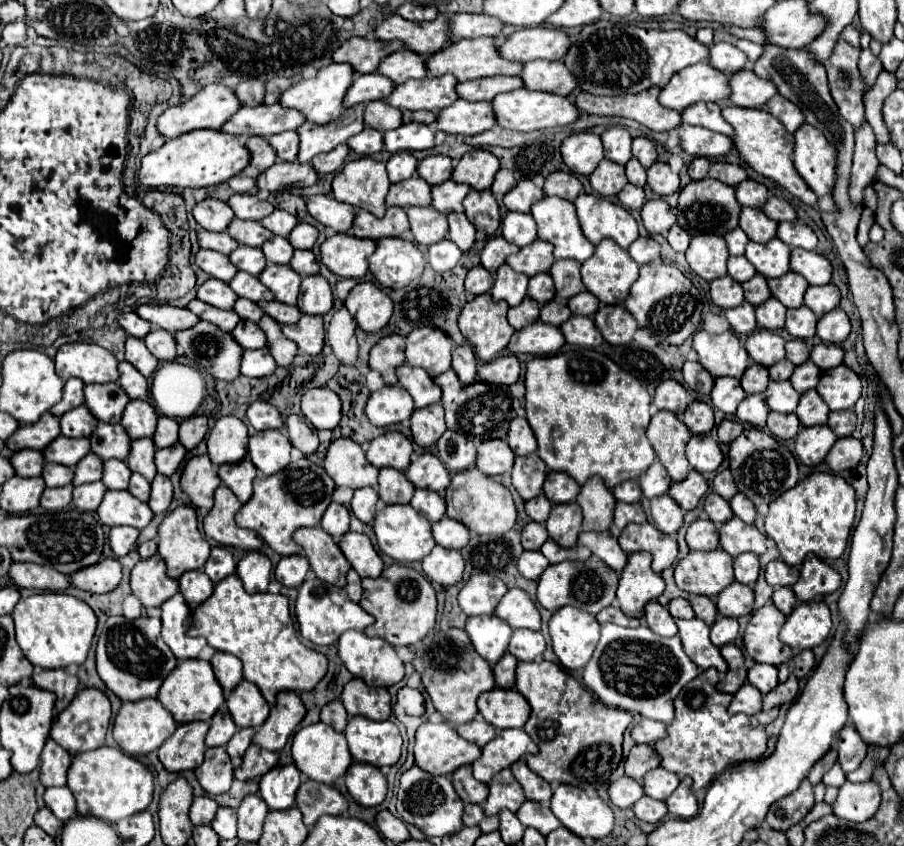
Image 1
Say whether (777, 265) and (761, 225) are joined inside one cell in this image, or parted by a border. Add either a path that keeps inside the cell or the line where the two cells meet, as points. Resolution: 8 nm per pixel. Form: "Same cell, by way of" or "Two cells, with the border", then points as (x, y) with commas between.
Two cells, with the border (749, 241), (757, 242), (760, 244), (766, 244), (766, 242), (769, 242), (770, 240), (772, 240), (772, 238), (777, 237)

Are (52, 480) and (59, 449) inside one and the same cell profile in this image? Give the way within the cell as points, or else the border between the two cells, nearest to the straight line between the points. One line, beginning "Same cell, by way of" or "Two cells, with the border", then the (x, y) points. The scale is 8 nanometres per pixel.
Two cells, with the border (45, 463), (56, 463), (63, 464), (64, 466), (73, 467)

